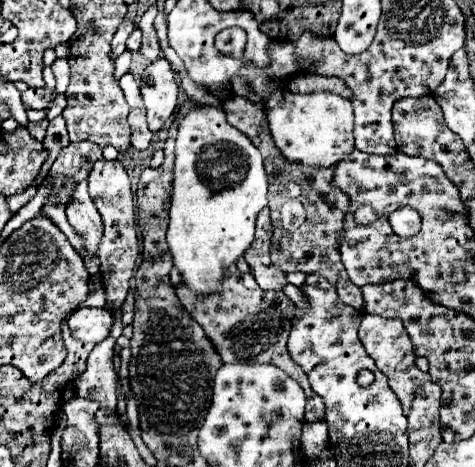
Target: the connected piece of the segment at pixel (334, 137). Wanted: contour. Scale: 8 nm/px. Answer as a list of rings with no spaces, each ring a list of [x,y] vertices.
[[[278,80],[274,82],[274,92],[266,100],[266,116],[274,144],[292,162],[308,166],[338,164],[340,160],[344,160],[344,156],[348,156],[348,150],[354,148],[352,104],[342,96],[336,94],[300,96],[288,90],[286,80]]]

